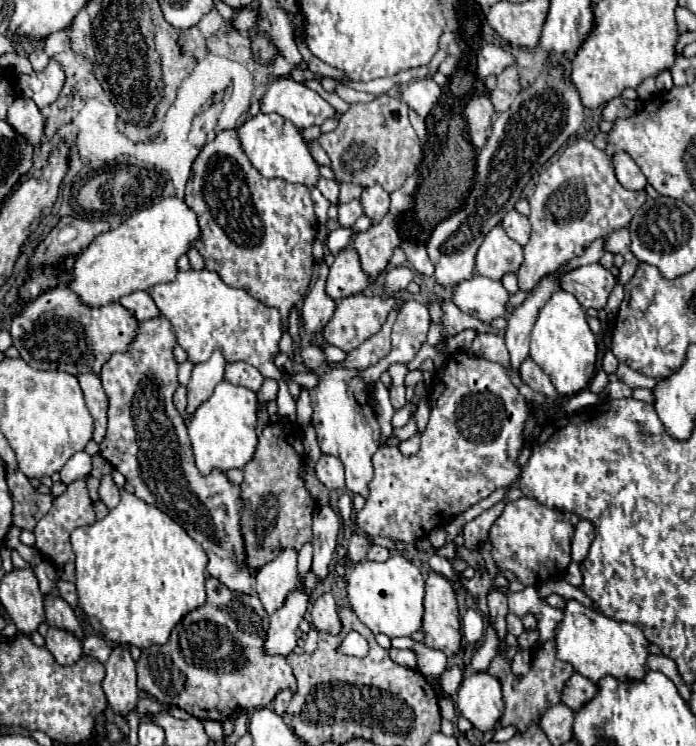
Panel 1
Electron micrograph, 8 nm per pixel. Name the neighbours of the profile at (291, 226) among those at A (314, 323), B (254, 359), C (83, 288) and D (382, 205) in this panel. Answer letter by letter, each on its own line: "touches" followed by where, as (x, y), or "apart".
A: touches (307, 292)
B: touches (249, 293)
C: touches (197, 220)
D: apart

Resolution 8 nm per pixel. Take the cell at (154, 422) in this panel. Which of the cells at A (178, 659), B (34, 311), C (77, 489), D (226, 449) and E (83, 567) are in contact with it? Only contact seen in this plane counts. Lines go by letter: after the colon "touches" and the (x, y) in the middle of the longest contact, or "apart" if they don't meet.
A: touches (228, 587)
B: touches (122, 351)
C: apart
D: touches (194, 459)
E: touches (179, 525)

